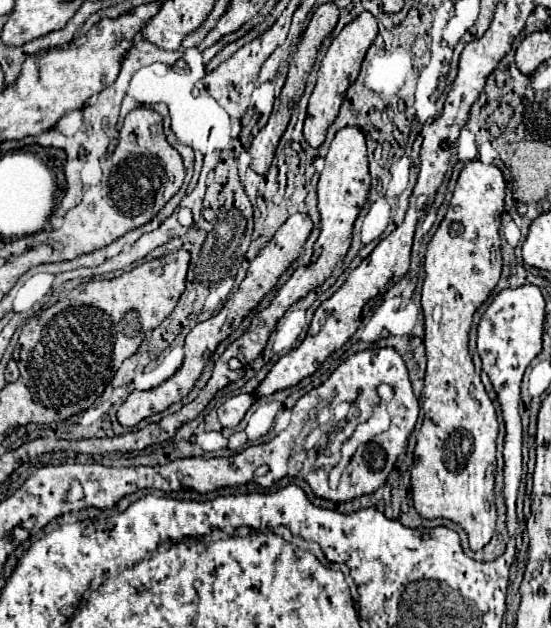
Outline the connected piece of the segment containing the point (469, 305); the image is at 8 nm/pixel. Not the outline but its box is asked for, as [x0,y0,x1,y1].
[411,161,506,551]

